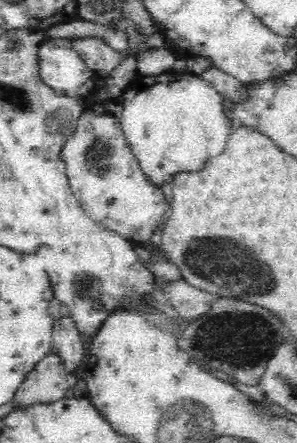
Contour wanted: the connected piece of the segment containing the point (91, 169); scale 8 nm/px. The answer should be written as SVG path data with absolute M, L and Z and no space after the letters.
M110 99L85 109L77 128L59 152L74 196L83 211L103 227L133 242L149 246L149 238L168 216L169 205L162 188L151 184L141 171L121 124L121 99Z

